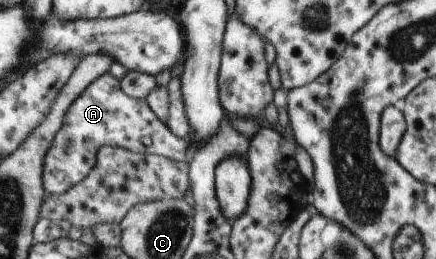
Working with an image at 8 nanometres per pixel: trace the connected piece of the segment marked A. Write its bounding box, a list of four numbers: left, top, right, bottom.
[44,73,190,195]

